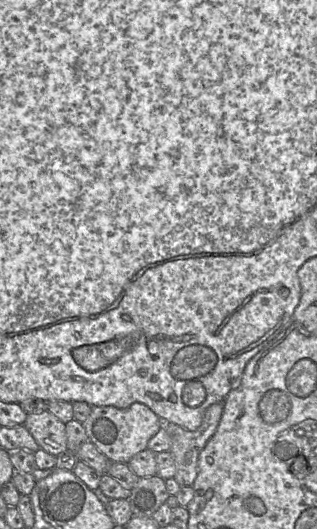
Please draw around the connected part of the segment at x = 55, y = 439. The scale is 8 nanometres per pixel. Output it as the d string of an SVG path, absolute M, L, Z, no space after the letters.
M48 410L27 414L23 425L46 452L57 456L68 450L66 426Z

